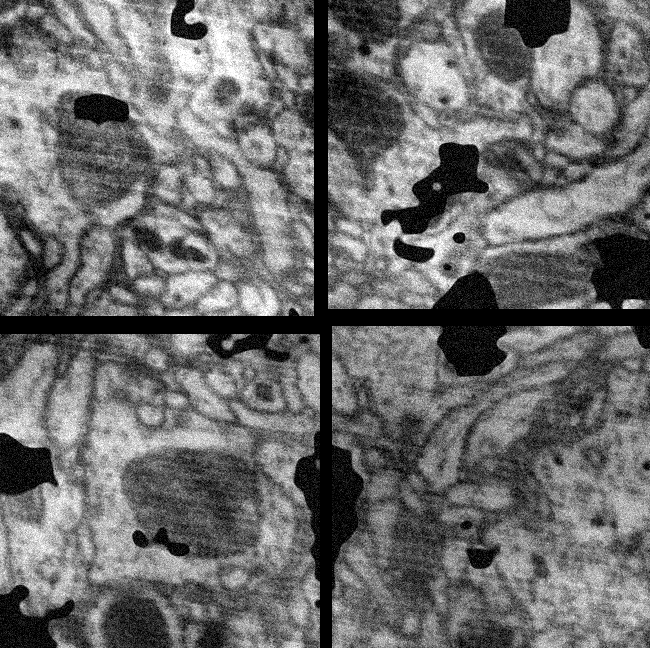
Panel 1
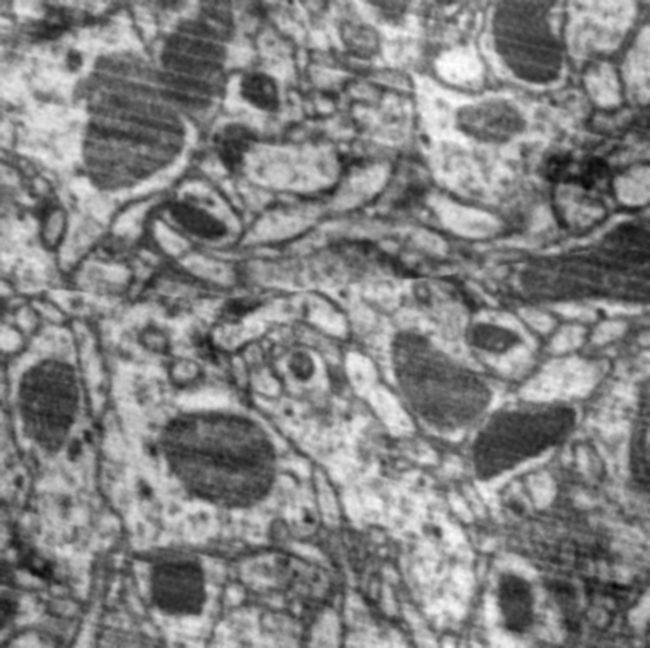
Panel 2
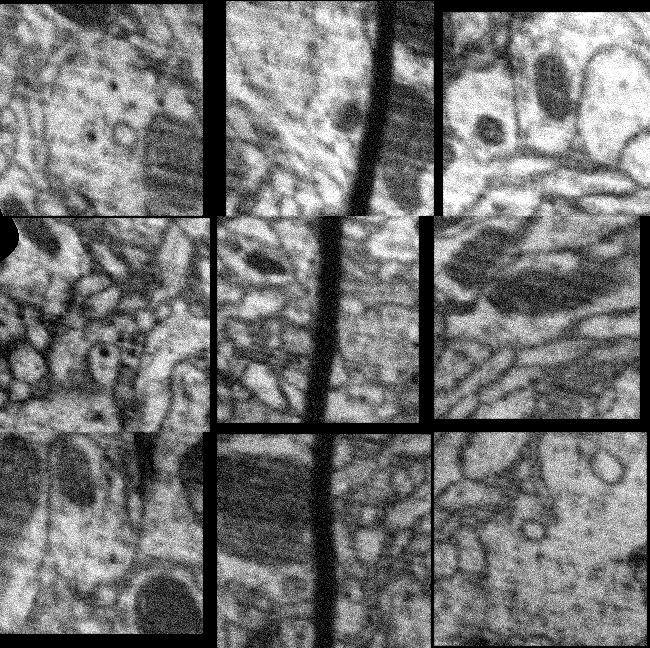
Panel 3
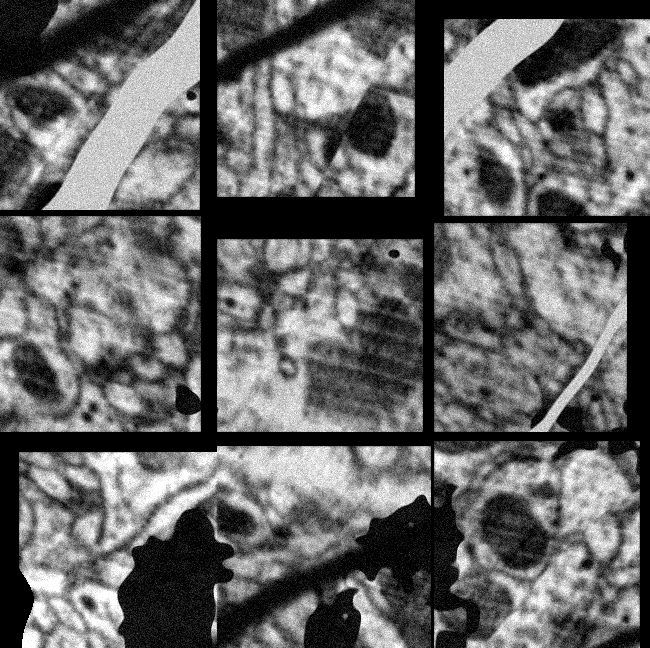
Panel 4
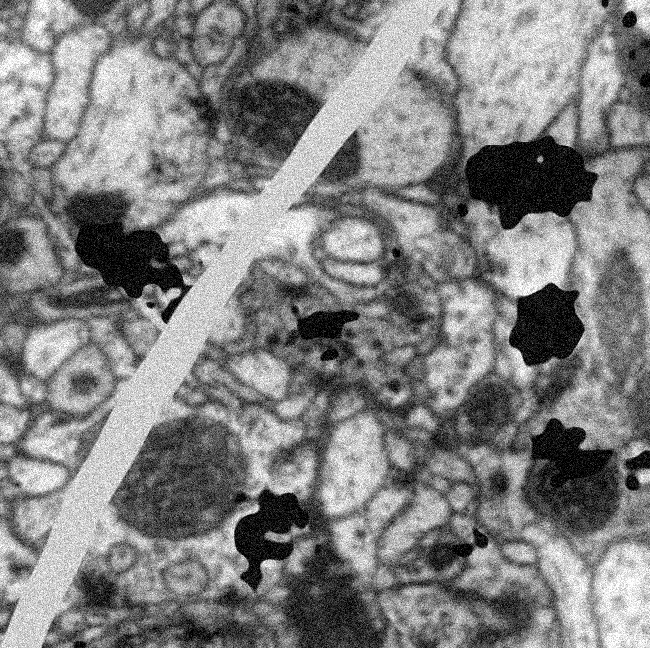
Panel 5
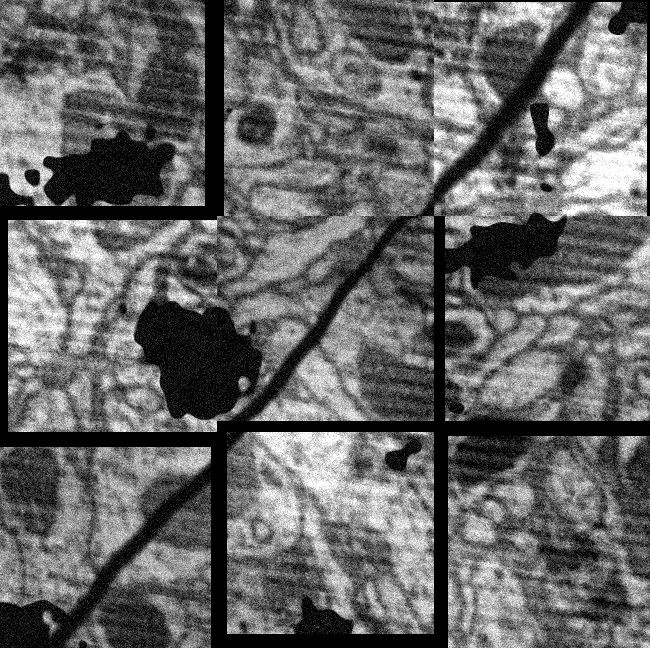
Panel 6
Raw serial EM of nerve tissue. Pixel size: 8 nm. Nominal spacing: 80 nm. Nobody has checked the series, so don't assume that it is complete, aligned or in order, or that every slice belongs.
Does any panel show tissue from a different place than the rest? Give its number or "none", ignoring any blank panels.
5

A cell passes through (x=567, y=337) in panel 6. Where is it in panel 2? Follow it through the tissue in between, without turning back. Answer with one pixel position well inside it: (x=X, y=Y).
(x=603, y=334)

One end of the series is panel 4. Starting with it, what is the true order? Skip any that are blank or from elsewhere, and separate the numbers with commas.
4, 2, 6, 1, 3

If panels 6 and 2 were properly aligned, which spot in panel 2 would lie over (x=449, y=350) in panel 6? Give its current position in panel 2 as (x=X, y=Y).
(x=480, y=352)

